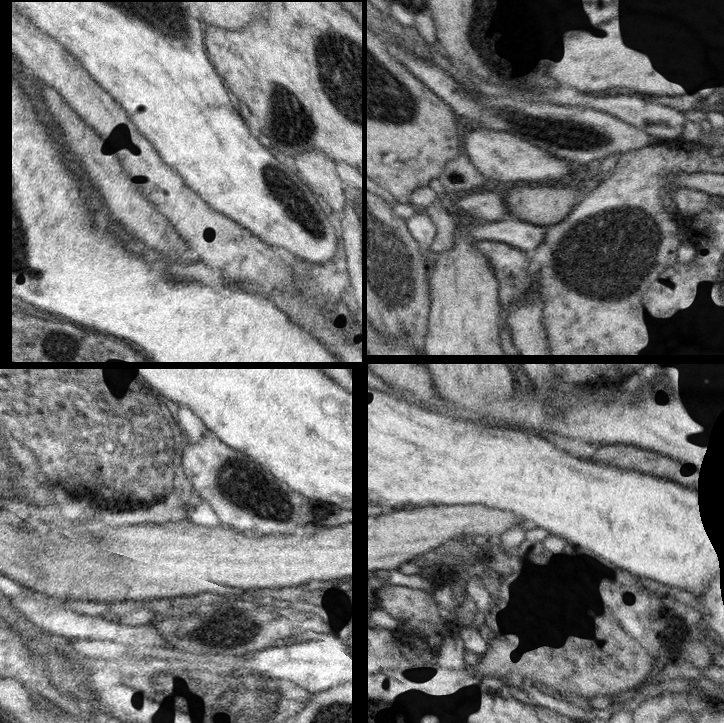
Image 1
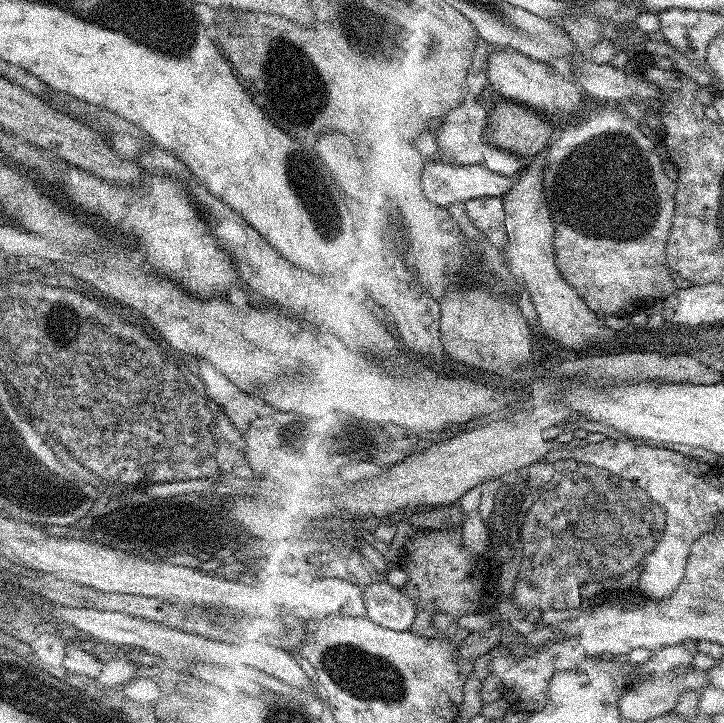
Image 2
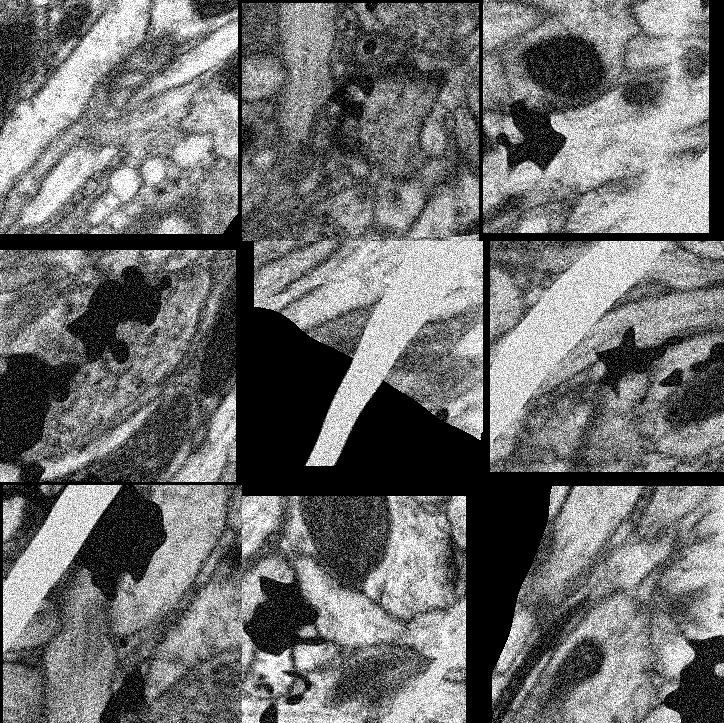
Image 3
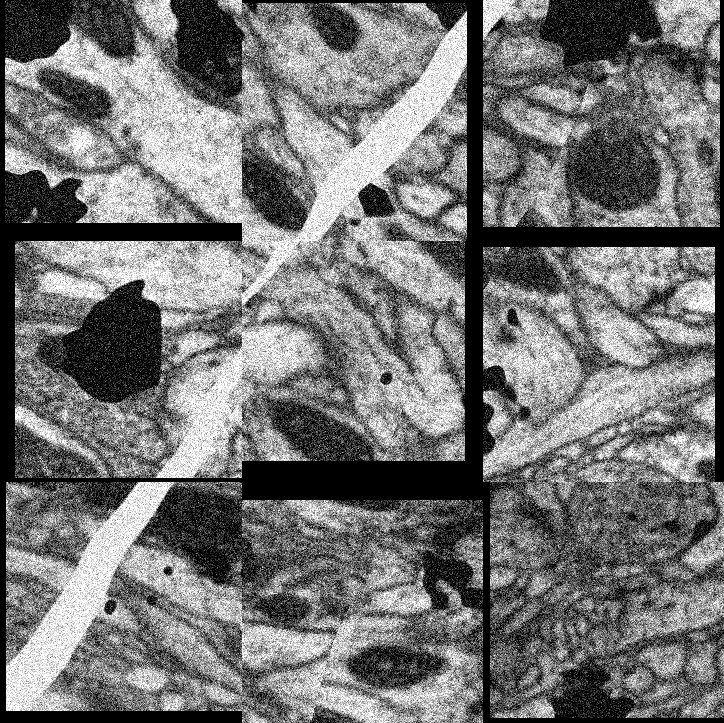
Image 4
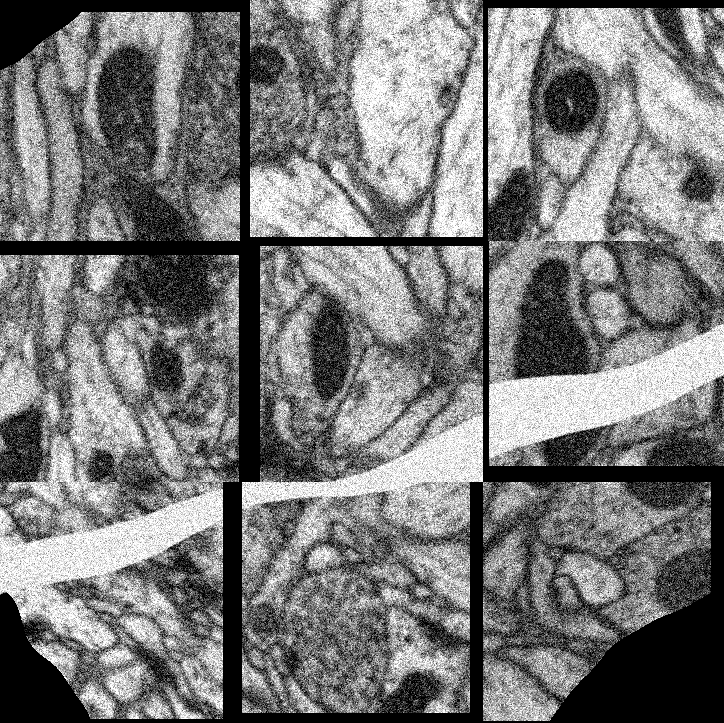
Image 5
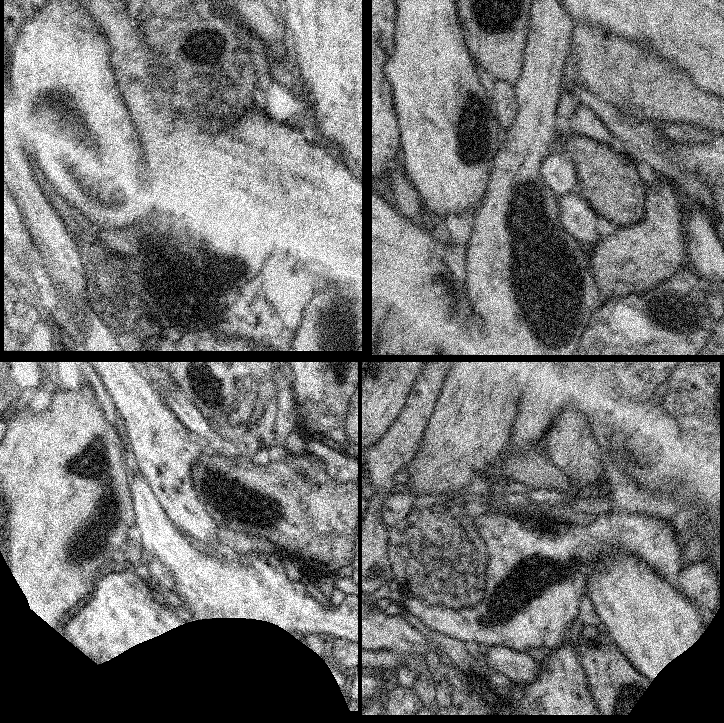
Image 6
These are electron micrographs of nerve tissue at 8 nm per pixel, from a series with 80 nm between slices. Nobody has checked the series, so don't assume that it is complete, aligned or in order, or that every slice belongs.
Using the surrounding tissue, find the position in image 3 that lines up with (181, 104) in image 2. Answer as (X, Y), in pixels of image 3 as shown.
(525, 169)

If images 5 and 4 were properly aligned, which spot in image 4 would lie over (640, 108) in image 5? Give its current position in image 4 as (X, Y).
(244, 19)

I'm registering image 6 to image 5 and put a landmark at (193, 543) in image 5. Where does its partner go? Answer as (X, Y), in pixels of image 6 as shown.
(292, 528)

